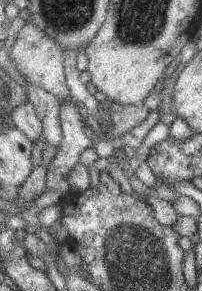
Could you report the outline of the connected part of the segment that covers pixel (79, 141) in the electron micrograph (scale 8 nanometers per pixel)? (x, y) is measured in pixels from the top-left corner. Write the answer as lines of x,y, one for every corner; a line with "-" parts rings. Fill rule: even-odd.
71,99
62,102
60,119
64,139
48,170
48,188
54,191
63,190
65,194
72,188
70,174
73,167
79,162
81,154
89,150
95,142
86,133
85,118
81,117
77,108
76,102

